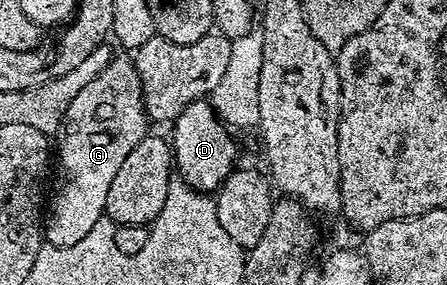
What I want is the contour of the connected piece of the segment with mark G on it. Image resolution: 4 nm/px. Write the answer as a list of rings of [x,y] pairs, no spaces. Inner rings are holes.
[[[120,55],[113,56],[111,63],[107,68],[103,69],[97,77],[92,79],[90,83],[86,83],[86,87],[82,87],[82,91],[78,91],[78,95],[74,97],[70,103],[70,107],[64,113],[64,123],[62,126],[62,134],[64,138],[60,141],[60,169],[64,172],[64,182],[60,185],[60,190],[56,193],[56,198],[51,198],[50,201],[50,216],[46,221],[46,241],[54,244],[55,247],[74,247],[89,235],[94,228],[94,223],[98,219],[105,216],[104,208],[106,207],[106,198],[110,196],[110,186],[114,183],[114,178],[118,176],[118,171],[122,168],[122,162],[126,160],[126,155],[130,155],[130,151],[134,151],[134,147],[138,147],[138,143],[143,137],[149,136],[150,118],[148,109],[144,106],[144,84],[140,78],[140,72],[136,69],[135,60],[131,56],[120,57]]]

